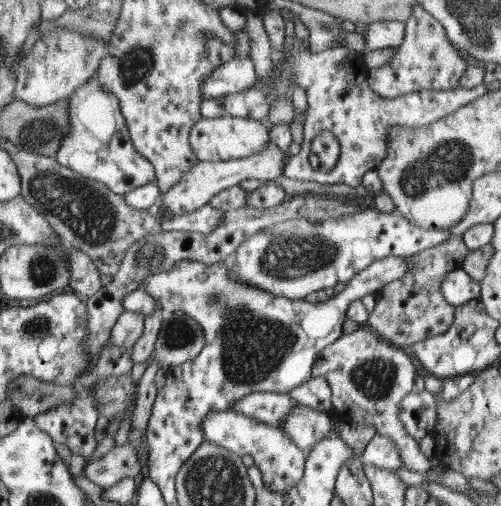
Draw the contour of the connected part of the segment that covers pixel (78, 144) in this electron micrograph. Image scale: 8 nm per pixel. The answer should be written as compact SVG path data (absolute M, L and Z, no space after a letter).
M94 77L83 87L76 88L68 99L70 132L63 137L54 156L60 165L83 178L102 182L112 192L123 196L137 187L157 181L155 166L136 153L127 118L123 116L116 94L105 90Z

